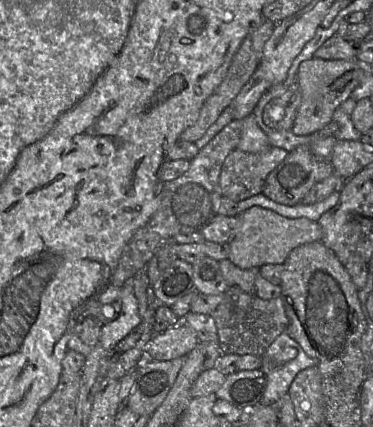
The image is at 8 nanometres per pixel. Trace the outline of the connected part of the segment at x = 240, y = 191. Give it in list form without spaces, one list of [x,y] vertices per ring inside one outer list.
[[[271,147],[262,153],[232,150],[225,158],[219,177],[221,197],[240,202],[260,194],[267,176],[287,156],[284,149]]]

